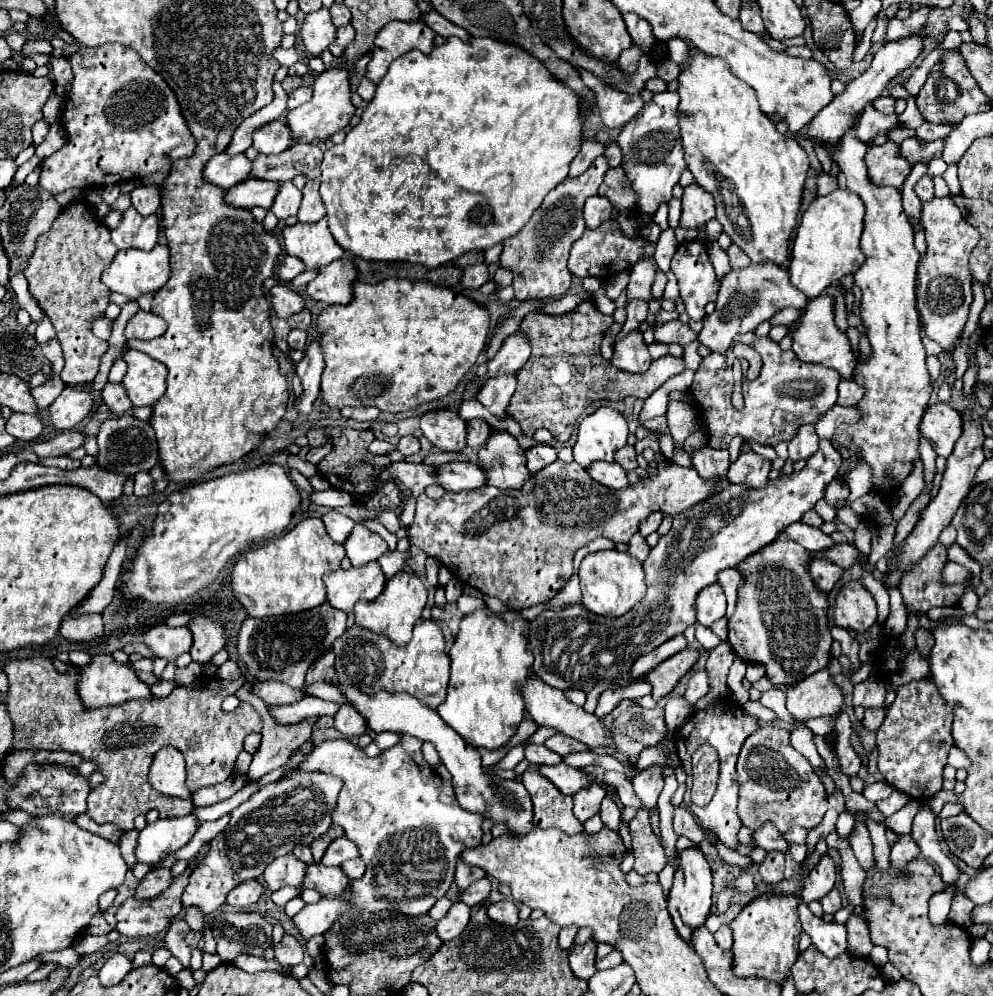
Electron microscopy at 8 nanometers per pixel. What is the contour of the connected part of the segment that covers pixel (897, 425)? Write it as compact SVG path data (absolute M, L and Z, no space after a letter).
M850 129L834 155L840 171L846 175L848 189L854 191L866 205L864 233L860 239L860 249L866 255L864 265L854 273L854 283L862 291L860 317L866 327L866 335L872 347L872 355L856 365L854 381L866 389L864 397L854 405L860 411L860 421L852 425L840 425L832 443L848 449L850 459L842 463L838 477L844 479L858 461L866 461L872 469L872 489L866 493L856 513L864 513L864 519L872 521L876 527L890 525L890 505L886 503L886 489L898 489L914 469L914 461L920 459L920 419L928 407L932 393L932 379L926 369L926 353L920 341L918 311L914 297L914 279L918 267L918 251L914 249L914 233L908 217L902 209L902 195L894 187L876 187L870 183L864 155L868 145L854 137Z

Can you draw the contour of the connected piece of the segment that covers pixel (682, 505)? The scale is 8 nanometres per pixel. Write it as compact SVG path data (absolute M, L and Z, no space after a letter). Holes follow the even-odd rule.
M662 451L656 453L656 459L654 459L654 461L656 461L656 471L650 471L646 477L640 477L640 481L638 481L636 485L628 485L628 487L624 487L624 489L610 489L610 487L604 487L602 483L596 483L576 461L572 461L572 463L562 463L562 461L558 459L558 461L554 461L552 465L544 467L544 471L534 473L534 475L524 483L524 487L522 487L522 489L516 489L516 491L512 491L512 489L504 491L504 489L498 489L498 487L480 487L480 489L474 489L474 491L458 491L458 493L450 493L450 491L448 491L448 493L446 493L442 499L438 499L438 501L436 501L436 499L430 499L430 497L426 497L426 495L418 495L418 497L416 497L416 515L414 515L412 525L408 527L408 539L410 539L410 543L414 543L414 545L420 547L422 551L426 551L430 557L436 557L440 563L444 563L446 567L450 567L452 575L454 575L460 583L474 585L474 587L480 589L482 593L500 599L504 605L508 605L508 607L512 607L512 609L532 607L532 605L538 605L538 603L544 603L544 601L552 599L552 597L570 581L570 577L572 577L572 557L574 557L574 553L576 553L580 547L584 547L586 543L590 543L592 539L596 539L596 537L606 537L606 539L612 539L614 543L628 543L630 537L638 531L640 521L646 519L650 513L662 511L664 515L676 517L678 513L686 511L688 507L692 507L692 505L696 505L698 501L706 499L706 497L710 495L710 491L716 487L716 481L704 481L704 479L700 479L696 471L692 471L692 469L688 469L688 467L682 467L682 465L678 465L678 463L674 463L674 461L670 461L670 459L666 459L666 457L662 455ZM506 585L512 587L512 593L510 593L510 591L508 591L508 593L502 591Z

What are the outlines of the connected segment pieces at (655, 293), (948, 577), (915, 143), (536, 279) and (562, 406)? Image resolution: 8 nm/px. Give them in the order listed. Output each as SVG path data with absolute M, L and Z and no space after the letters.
M658 269L654 283L652 285L652 297L655 297L653 299L659 299L660 297L663 296L666 282L667 282L666 273Z
M948 561L946 567L944 567L944 575L942 577L944 577L946 583L962 583L962 581L968 581L968 575L970 573L962 565Z
M912 137L900 143L900 153L910 165L930 163L934 157L940 157L942 153L942 139L936 139L932 143L920 143L918 137Z
M600 155L594 159L592 167L588 171L584 171L580 177L566 177L564 183L560 183L556 189L552 189L546 199L542 201L542 205L534 211L534 215L530 217L530 221L520 229L520 233L516 233L514 237L508 237L502 245L502 255L500 255L500 267L504 269L510 269L514 273L514 281L512 281L512 287L516 291L516 299L520 303L524 301L540 301L540 303L548 303L548 301L556 301L560 297L564 297L572 285L572 273L568 269L568 257L570 257L570 249L572 249L572 243L576 239L580 239L580 235L584 233L586 229L586 223L584 223L584 217L582 217L582 211L584 211L584 201L590 197L590 195L596 195L598 193L598 187L604 179L604 173L608 169L608 163L606 159Z
M582 301L576 309L564 315L528 313L520 331L526 335L532 347L532 355L526 365L516 373L516 391L510 399L508 415L522 427L526 437L532 437L536 429L546 427L556 441L570 439L572 429L584 409L596 399L624 399L628 395L646 399L652 391L662 387L668 377L684 371L684 361L672 355L664 355L652 361L650 369L642 375L632 375L614 367L600 355L602 333L614 323L614 317L606 317L598 311L594 301Z

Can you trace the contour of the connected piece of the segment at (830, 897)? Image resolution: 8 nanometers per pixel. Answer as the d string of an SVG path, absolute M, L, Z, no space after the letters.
M832 889L828 895L824 895L824 897L820 899L820 905L822 905L824 913L836 913L836 911L842 907L842 903L840 903L840 895L838 895L838 889Z

